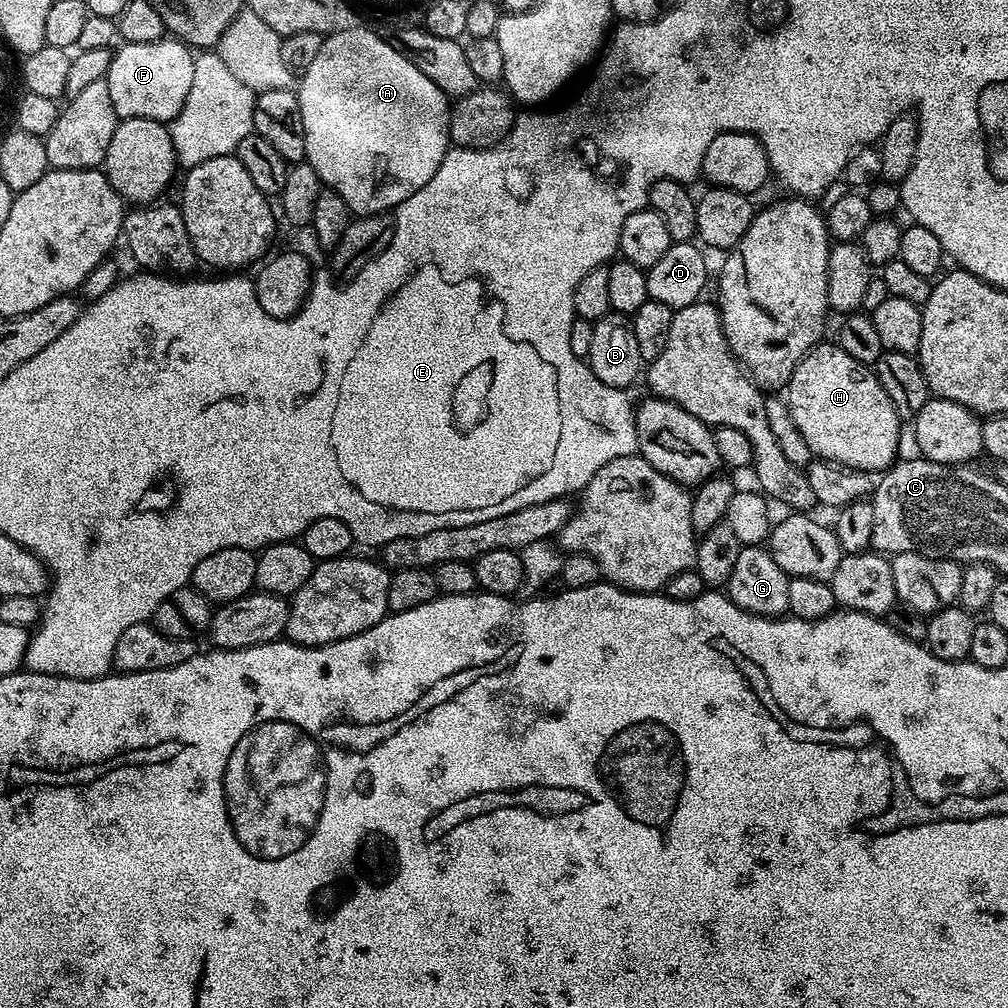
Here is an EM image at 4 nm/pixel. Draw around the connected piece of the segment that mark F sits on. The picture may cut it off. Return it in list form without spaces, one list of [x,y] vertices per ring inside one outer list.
[[[161,38],[154,42],[138,42],[137,44],[121,43],[119,47],[112,53],[112,61],[110,62],[110,70],[106,77],[108,81],[108,89],[110,90],[110,102],[114,106],[114,114],[120,120],[129,120],[130,118],[150,118],[151,120],[158,120],[161,122],[170,122],[180,113],[182,106],[186,106],[186,94],[190,94],[190,82],[194,78],[194,52],[189,45],[185,44],[183,40],[175,38]]]

